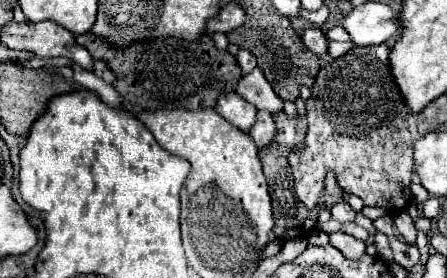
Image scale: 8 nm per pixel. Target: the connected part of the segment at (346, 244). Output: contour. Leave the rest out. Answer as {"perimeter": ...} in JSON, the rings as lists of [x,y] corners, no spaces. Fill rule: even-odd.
{"perimeter":[[[329,233],[329,243],[337,247],[341,253],[345,253],[349,259],[357,259],[365,255],[365,243],[345,233]]]}

